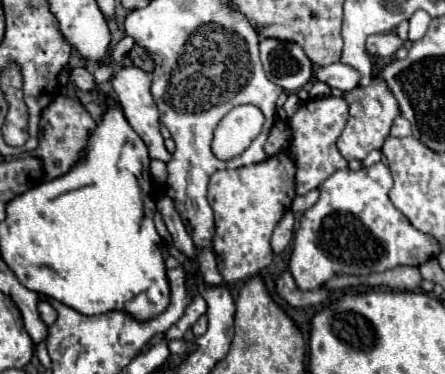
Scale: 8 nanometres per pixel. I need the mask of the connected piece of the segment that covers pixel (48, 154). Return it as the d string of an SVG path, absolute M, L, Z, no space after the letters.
M57 96L41 114L41 136L39 146L33 150L33 156L39 156L45 166L45 178L53 180L71 170L71 166L81 158L89 132L95 128L95 120L87 114L79 100Z

